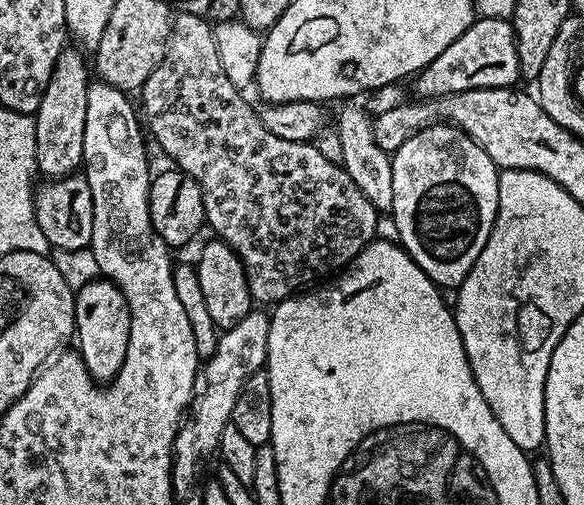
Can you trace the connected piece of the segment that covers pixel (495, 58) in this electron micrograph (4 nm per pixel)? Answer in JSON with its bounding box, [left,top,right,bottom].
[414,16,519,99]

